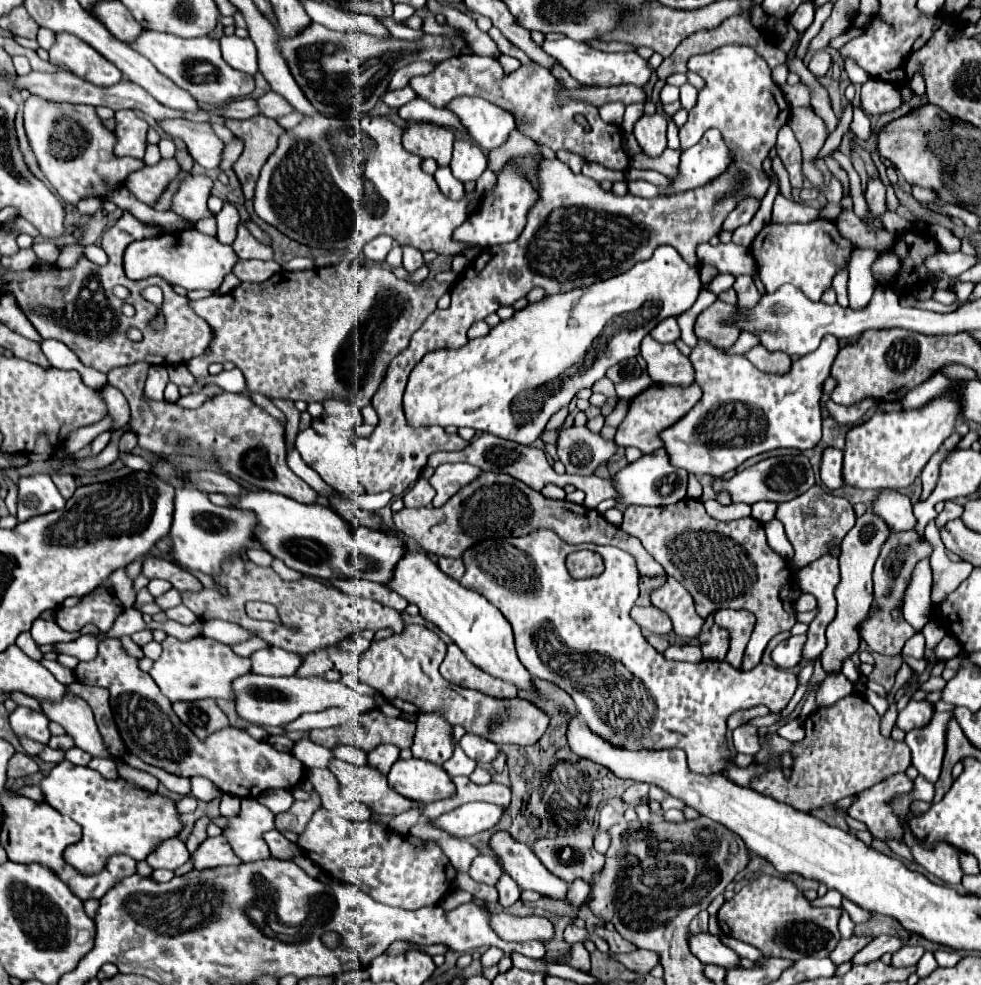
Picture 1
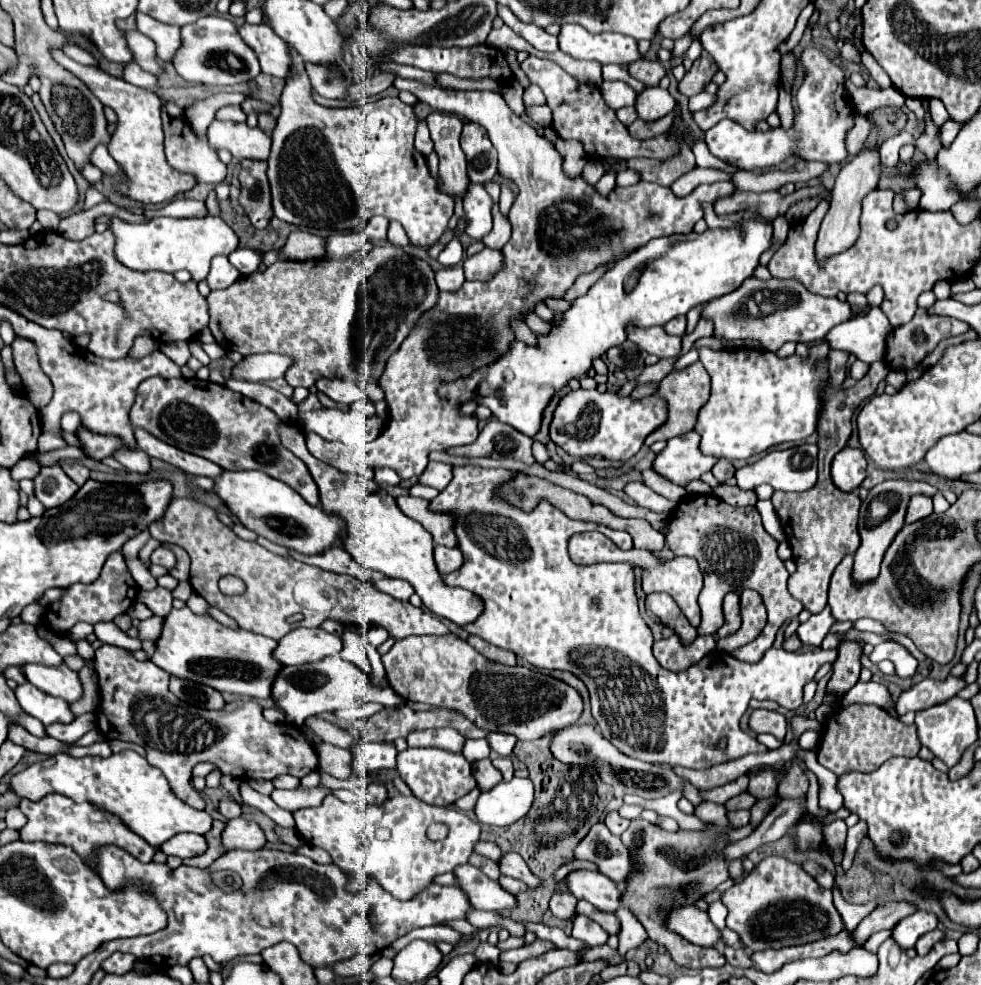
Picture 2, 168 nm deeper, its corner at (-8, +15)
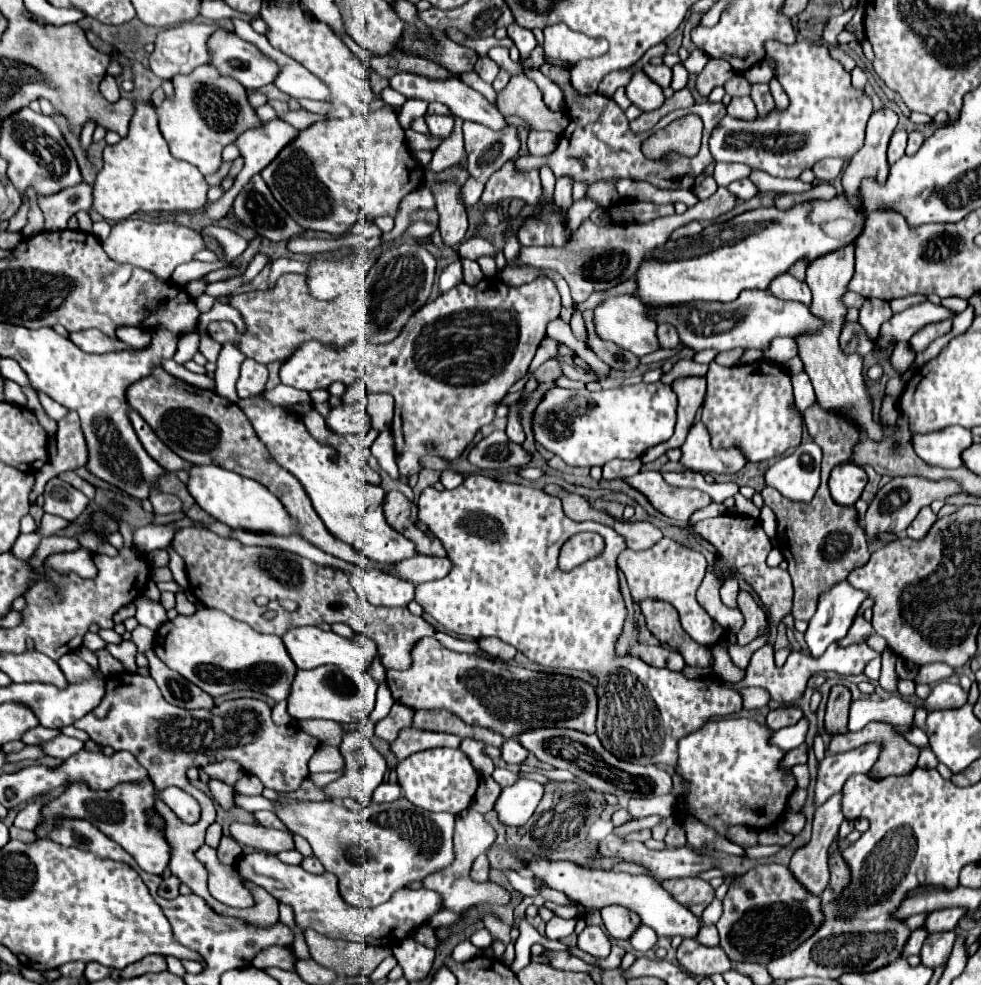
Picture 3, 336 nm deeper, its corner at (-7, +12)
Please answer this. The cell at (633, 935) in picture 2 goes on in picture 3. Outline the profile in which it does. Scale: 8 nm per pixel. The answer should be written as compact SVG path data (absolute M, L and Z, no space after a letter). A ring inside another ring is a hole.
M640 925L638 931L636 931L636 933L632 935L632 939L630 939L630 945L632 945L636 951L640 951L640 953L646 953L646 951L654 949L656 943L658 943L656 931L652 931L650 927L644 927L644 925Z

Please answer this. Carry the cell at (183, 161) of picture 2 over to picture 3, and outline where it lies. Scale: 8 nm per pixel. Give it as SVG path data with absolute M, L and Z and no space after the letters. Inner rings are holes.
M212 65L196 67L188 75L174 75L172 85L172 99L164 99L162 105L156 107L160 133L176 159L192 163L204 175L218 171L222 163L222 149L228 143L234 143L234 139L250 127L264 125L258 119L256 109L248 103L246 89L236 83L236 79L220 75Z

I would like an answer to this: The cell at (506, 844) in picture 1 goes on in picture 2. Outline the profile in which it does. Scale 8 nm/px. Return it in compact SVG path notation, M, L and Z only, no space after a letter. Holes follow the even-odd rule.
M587 868L571 870L565 876L565 884L577 900L587 900L603 912L615 912L621 906L619 886L597 870Z

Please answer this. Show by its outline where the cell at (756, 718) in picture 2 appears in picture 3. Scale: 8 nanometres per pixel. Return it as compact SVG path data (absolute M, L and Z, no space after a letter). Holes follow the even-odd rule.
M784 705L784 707L778 707L778 709L772 709L766 717L766 725L772 729L772 731L778 731L778 729L784 729L784 727L790 727L790 725L796 725L800 719L802 719L802 709L796 707L796 705Z

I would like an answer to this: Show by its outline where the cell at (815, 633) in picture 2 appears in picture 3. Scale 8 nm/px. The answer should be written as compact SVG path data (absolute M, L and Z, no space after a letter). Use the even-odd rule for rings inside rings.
M848 579L836 583L832 589L820 595L818 609L806 631L806 643L812 657L824 655L830 643L844 639L866 597L868 595L852 587Z

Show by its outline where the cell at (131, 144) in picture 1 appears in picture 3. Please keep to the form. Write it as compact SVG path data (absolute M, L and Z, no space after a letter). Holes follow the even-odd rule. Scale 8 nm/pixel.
M134 103L134 107L136 107L136 111L130 121L128 137L124 137L116 145L108 145L104 149L104 167L98 173L94 191L92 191L92 211L102 215L106 221L122 221L122 219L128 219L130 215L142 213L142 211L178 211L178 209L200 211L208 203L208 199L206 199L208 183L206 183L204 175L200 175L200 171L196 167L192 167L190 163L174 159L170 155L168 143L160 135L158 117L156 117L152 103Z

